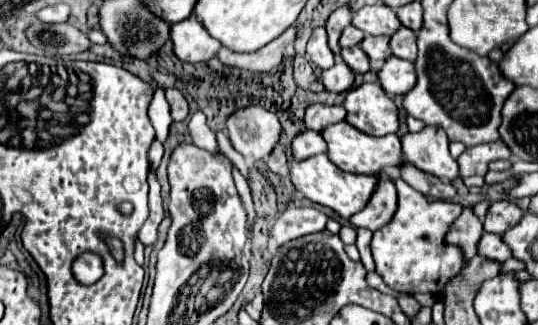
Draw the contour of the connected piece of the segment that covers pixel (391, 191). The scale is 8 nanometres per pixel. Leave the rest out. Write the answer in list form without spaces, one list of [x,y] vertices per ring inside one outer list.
[[[379,178],[379,188],[375,190],[375,196],[371,196],[367,208],[363,212],[357,212],[351,216],[351,226],[355,228],[367,228],[371,232],[383,228],[385,224],[391,222],[391,218],[397,212],[397,192],[395,184],[391,180],[381,180]]]

